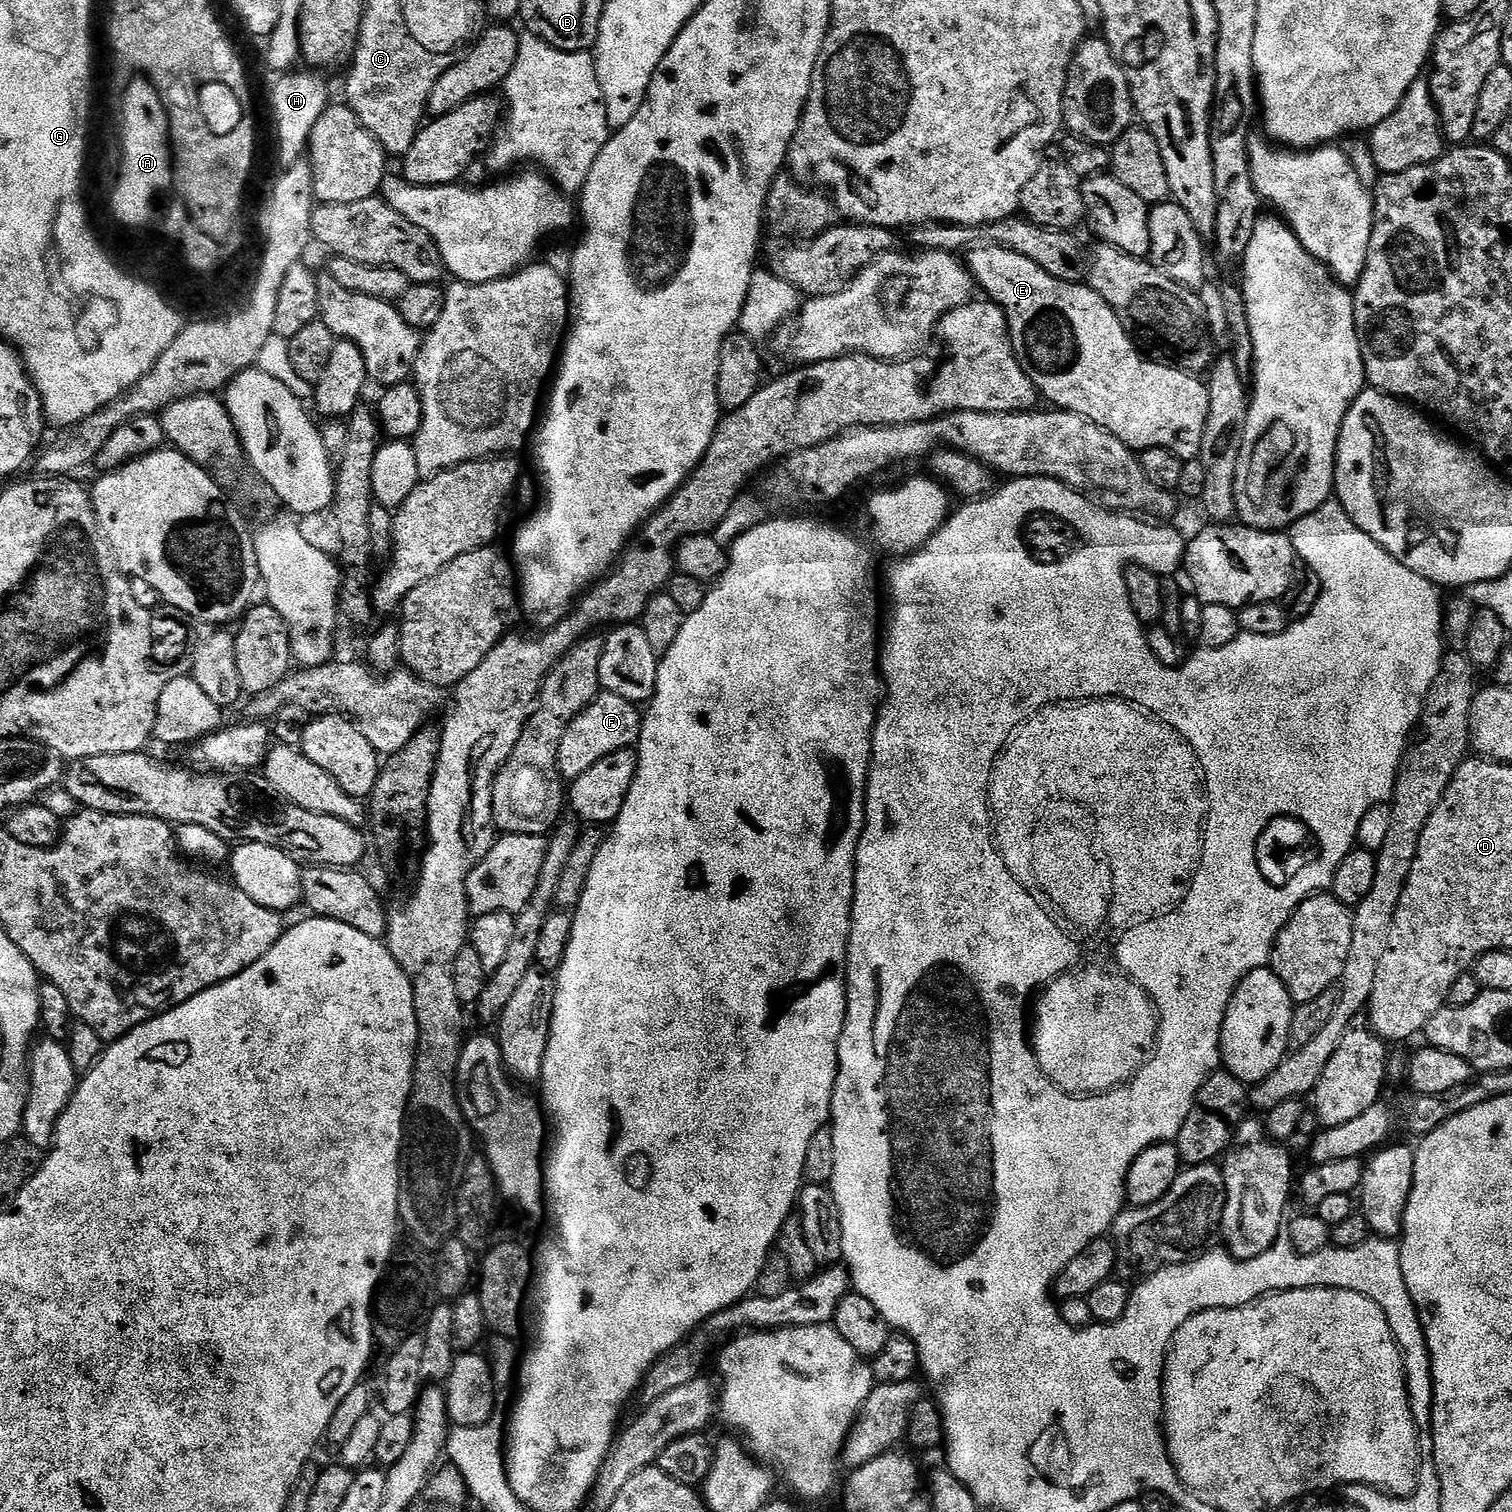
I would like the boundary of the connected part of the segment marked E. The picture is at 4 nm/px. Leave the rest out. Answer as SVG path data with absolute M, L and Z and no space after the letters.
M991 242L985 243L985 248L976 248L969 254L966 259L966 267L969 276L972 277L975 287L985 292L983 295L987 297L993 304L997 304L1004 311L1005 318L1008 319L1008 335L1012 338L1012 349L1016 355L1016 361L1022 366L1022 370L1026 374L1026 378L1030 378L1030 382L1034 385L1037 393L1041 397L1044 396L1049 400L1049 405L1055 406L1057 409L1065 412L1073 412L1082 418L1086 418L1090 422L1094 422L1100 428L1105 428L1110 434L1114 434L1114 438L1118 438L1128 448L1133 450L1143 450L1145 448L1165 448L1170 450L1178 459L1195 460L1200 454L1200 443L1202 442L1202 434L1206 426L1206 418L1208 417L1208 386L1207 383L1200 384L1195 375L1182 371L1181 368L1173 368L1167 362L1157 362L1152 358L1145 358L1141 349L1137 347L1128 331L1122 326L1122 322L1114 314L1114 310L1097 292L1084 282L1060 281L1058 278L1052 277L1046 271L1042 270L1036 262L1032 262L1030 258L1023 257L1022 254L1015 253L1014 250L1000 248Z

